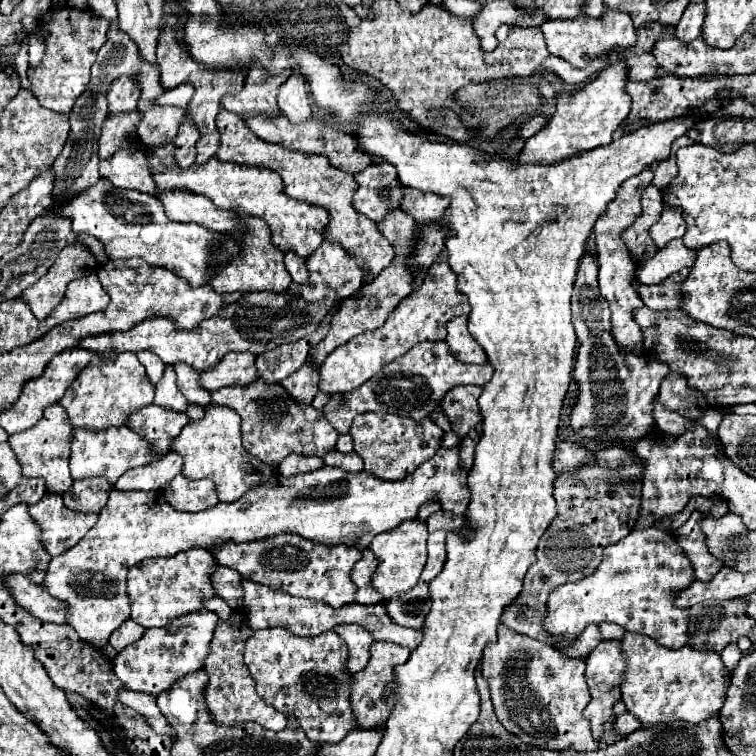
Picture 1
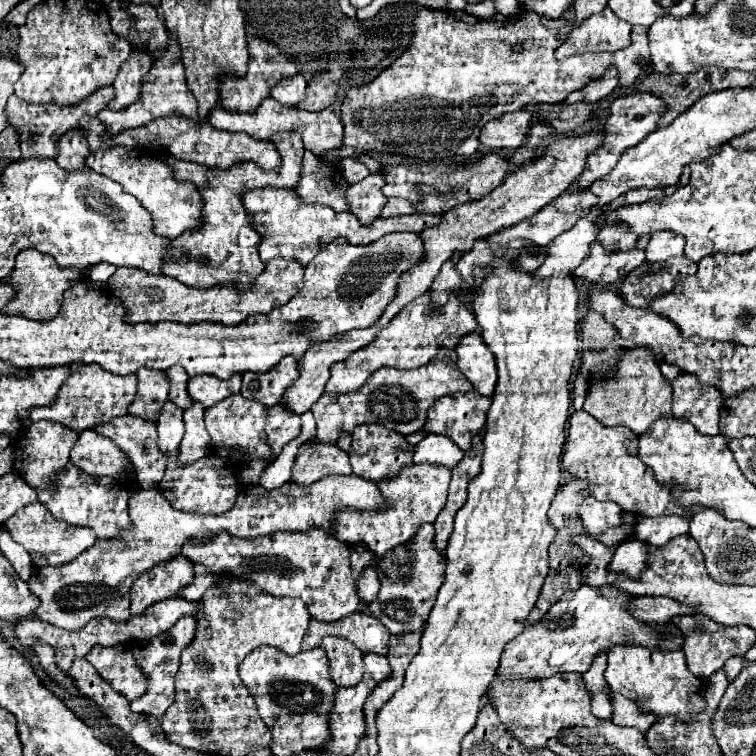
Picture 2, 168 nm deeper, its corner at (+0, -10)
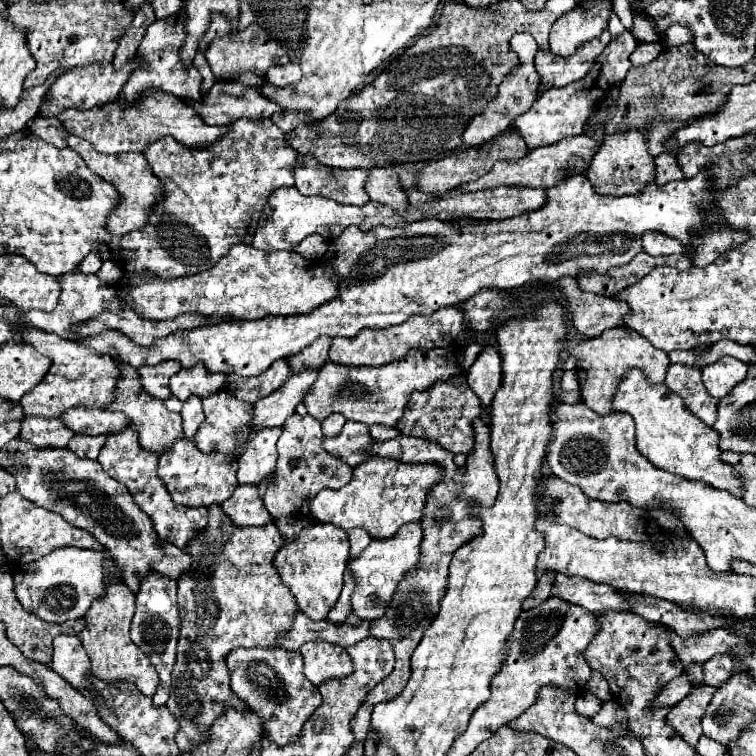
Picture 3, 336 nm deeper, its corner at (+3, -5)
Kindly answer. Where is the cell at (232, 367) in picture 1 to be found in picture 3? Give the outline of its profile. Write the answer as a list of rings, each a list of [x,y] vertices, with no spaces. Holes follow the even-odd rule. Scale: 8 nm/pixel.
[[[201,363],[191,367],[191,369],[181,369],[179,373],[175,373],[171,377],[171,393],[181,399],[181,401],[187,401],[189,395],[197,395],[197,397],[207,397],[207,395],[213,395],[217,393],[223,383],[225,383],[227,375],[223,373],[209,373]]]

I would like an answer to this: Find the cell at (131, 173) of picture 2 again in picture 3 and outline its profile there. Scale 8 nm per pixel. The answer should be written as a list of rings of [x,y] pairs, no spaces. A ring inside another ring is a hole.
[[[73,135],[67,139],[67,143],[73,151],[77,151],[83,157],[87,167],[95,175],[113,183],[117,187],[119,195],[121,195],[119,207],[107,219],[107,229],[111,233],[117,233],[117,235],[127,235],[135,229],[145,227],[147,219],[149,219],[149,213],[151,213],[149,207],[155,207],[155,203],[159,203],[159,199],[163,199],[163,183],[159,183],[159,179],[149,169],[145,155],[143,153],[131,153],[131,151],[129,153],[119,153],[119,155],[103,155],[103,153],[95,151],[91,147],[91,143],[87,143],[85,139],[79,139],[79,137],[73,137]]]

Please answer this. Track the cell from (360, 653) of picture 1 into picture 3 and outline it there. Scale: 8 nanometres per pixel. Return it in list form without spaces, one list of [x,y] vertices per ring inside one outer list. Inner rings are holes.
[[[309,641],[301,649],[305,661],[305,677],[313,685],[321,685],[329,679],[341,679],[351,675],[351,657],[345,647],[327,641]]]

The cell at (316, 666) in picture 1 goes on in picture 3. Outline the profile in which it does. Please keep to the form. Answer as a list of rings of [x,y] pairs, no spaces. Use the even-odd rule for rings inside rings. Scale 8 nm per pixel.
[[[281,647],[235,649],[227,655],[227,669],[231,673],[233,693],[263,719],[263,731],[267,739],[279,747],[299,739],[303,723],[323,701],[319,689],[303,675],[303,657],[299,651]]]

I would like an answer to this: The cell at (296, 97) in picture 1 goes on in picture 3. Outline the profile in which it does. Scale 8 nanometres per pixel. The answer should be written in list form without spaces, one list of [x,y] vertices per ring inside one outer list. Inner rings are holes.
[[[289,63],[285,67],[271,67],[271,71],[267,71],[265,75],[265,83],[273,87],[289,87],[299,83],[299,79],[301,79],[301,67],[297,63]]]

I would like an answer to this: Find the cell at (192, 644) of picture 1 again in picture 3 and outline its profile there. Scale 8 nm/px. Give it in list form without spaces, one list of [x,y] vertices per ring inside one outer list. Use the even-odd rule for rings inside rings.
[[[151,571],[143,577],[141,591],[135,597],[137,609],[131,623],[131,639],[135,645],[149,657],[151,665],[159,673],[159,687],[153,695],[155,705],[165,705],[169,699],[169,687],[171,687],[171,669],[175,663],[175,643],[179,641],[179,607],[177,607],[177,581],[167,579],[165,575],[159,575],[157,571]]]

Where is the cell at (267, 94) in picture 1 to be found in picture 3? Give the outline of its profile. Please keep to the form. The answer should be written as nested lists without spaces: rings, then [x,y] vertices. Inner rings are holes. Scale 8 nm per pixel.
[[[255,21],[239,31],[237,35],[233,37],[219,37],[219,39],[213,39],[207,53],[205,53],[209,65],[211,65],[211,71],[213,75],[219,79],[219,81],[227,81],[231,75],[237,75],[237,73],[247,73],[247,71],[255,71],[259,75],[265,75],[269,67],[273,65],[287,65],[289,63],[289,55],[285,53],[285,49],[275,43],[261,25],[257,25]]]

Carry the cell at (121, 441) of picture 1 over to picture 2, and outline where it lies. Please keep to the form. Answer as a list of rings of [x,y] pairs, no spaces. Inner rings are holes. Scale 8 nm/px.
[[[84,430],[76,440],[70,460],[90,476],[118,478],[128,468],[128,456],[110,440],[94,430]]]

